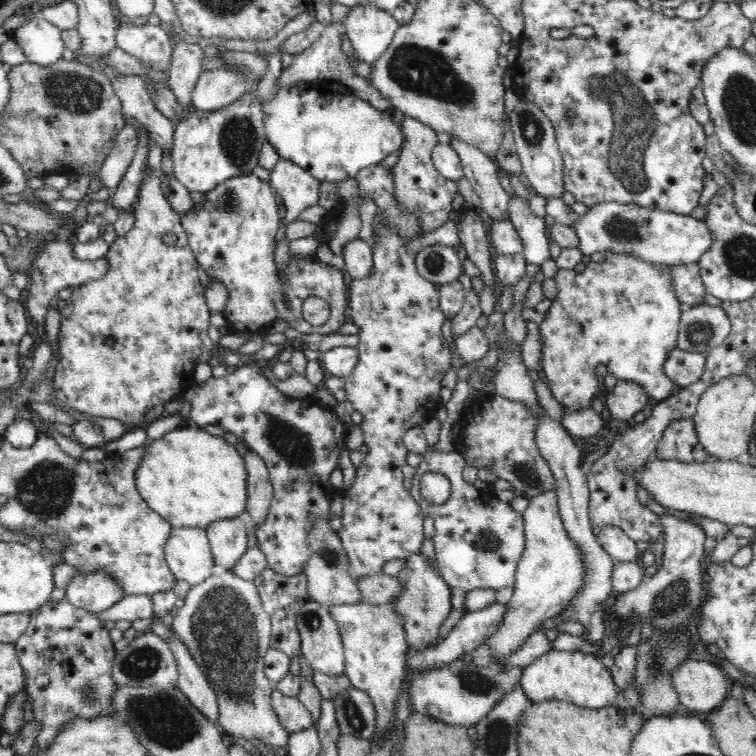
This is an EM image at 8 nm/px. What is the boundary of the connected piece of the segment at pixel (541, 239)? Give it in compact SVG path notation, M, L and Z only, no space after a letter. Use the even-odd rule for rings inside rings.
M510 197L510 208L508 208L511 221L514 223L518 234L523 242L523 253L527 264L541 266L550 258L550 241L548 241L548 226L544 224L544 217L538 217L530 211L529 202L522 197Z

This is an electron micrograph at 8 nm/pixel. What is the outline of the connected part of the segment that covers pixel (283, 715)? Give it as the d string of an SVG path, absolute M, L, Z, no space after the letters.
M276 686L272 690L272 709L289 733L306 730L316 725L312 713L297 696L284 696Z

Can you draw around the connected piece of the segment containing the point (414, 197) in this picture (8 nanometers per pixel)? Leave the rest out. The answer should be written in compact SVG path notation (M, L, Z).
M405 116L401 131L403 146L400 159L393 167L394 198L415 214L422 232L434 232L436 228L446 224L450 218L457 185L452 180L446 180L434 167L431 155L438 144L438 139L437 132L433 128L415 118Z

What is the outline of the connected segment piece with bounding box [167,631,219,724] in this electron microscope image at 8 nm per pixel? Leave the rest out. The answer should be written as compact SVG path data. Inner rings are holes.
M172 631L167 640L172 648L179 672L177 687L186 694L190 703L214 724L219 722L219 704L216 693L210 686L200 665L192 657L186 644Z

